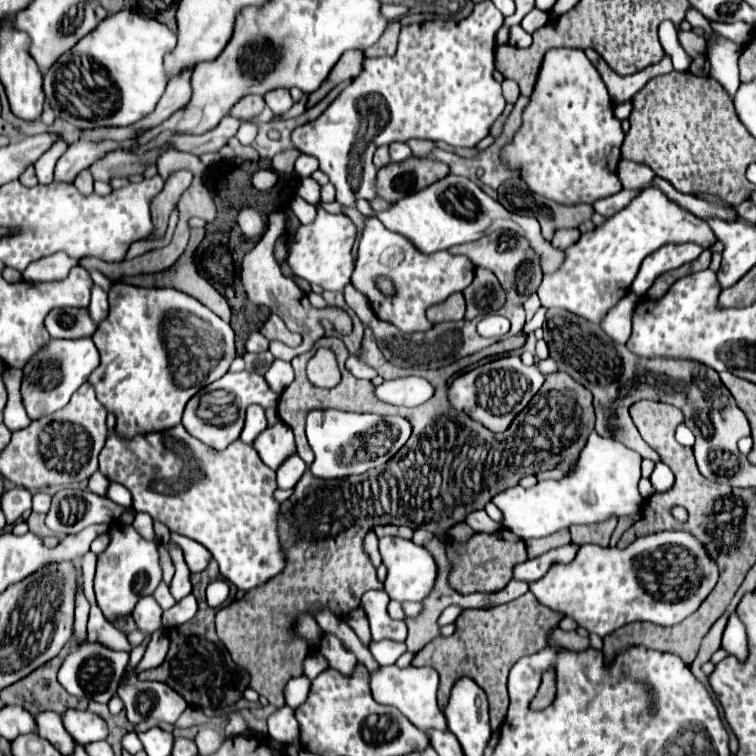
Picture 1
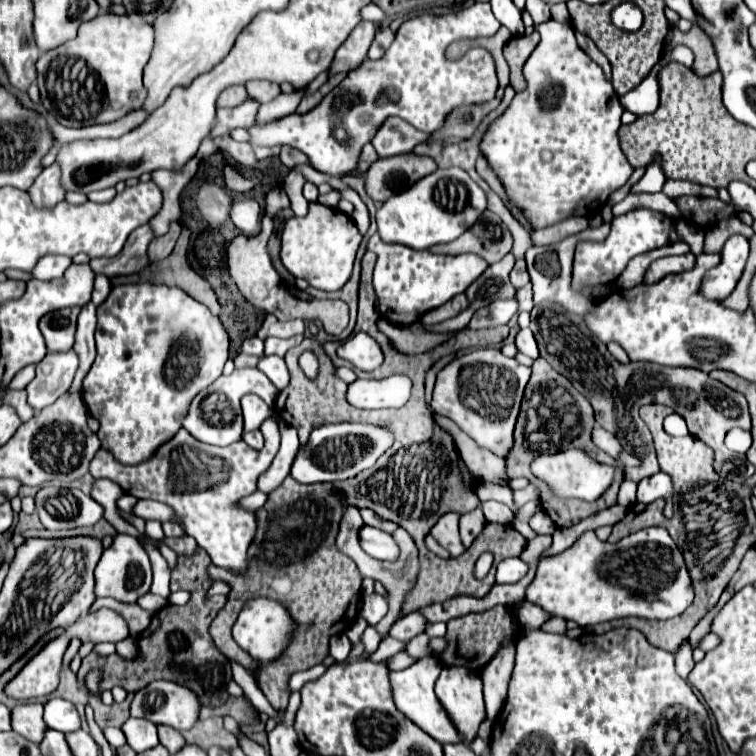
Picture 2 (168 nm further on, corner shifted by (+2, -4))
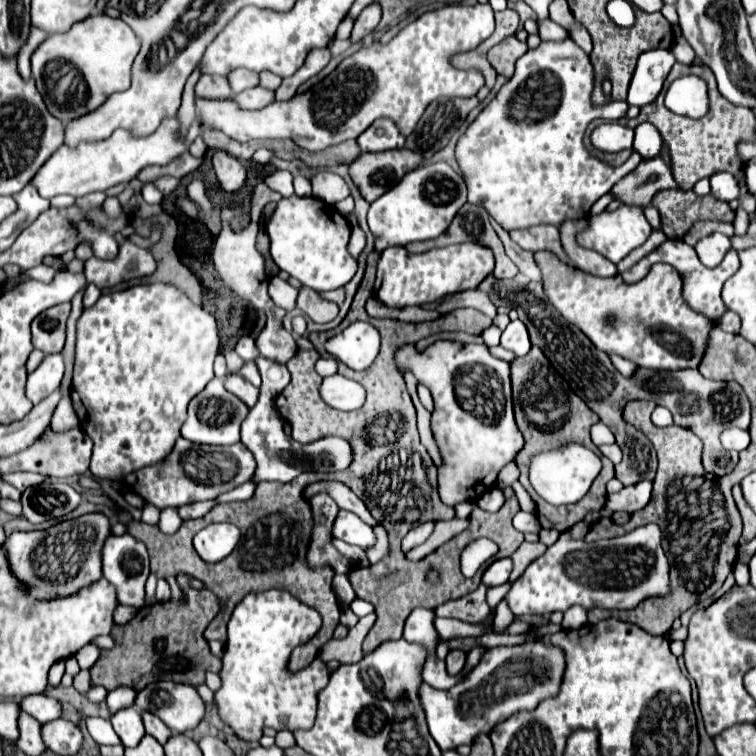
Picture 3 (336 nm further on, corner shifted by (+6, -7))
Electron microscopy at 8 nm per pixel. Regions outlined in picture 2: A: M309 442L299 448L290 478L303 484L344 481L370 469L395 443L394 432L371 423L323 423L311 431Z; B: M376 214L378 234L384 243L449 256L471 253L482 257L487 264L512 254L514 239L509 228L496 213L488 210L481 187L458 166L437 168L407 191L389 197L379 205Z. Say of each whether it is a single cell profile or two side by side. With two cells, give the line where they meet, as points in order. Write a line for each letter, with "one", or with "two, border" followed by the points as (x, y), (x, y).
A: one
B: two, border (487, 209), (474, 224), (455, 240), (433, 244), (428, 250)

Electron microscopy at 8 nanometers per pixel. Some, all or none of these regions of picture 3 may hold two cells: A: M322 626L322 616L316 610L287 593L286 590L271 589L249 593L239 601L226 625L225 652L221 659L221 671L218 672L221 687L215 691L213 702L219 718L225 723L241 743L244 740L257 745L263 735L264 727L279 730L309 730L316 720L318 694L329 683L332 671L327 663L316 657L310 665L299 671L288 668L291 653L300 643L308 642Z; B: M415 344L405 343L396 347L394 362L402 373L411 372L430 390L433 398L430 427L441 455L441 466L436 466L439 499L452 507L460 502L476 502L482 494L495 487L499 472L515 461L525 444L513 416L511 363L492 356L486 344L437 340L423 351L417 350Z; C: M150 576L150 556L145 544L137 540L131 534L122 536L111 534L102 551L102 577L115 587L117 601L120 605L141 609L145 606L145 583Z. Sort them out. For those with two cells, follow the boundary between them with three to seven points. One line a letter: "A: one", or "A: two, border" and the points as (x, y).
A: one
B: one
C: one

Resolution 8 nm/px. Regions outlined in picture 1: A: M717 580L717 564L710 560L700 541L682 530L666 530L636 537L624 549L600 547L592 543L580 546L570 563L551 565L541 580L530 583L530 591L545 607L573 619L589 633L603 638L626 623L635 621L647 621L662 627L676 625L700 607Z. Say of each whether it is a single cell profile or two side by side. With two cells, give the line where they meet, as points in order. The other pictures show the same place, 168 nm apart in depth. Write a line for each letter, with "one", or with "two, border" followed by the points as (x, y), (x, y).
A: one

